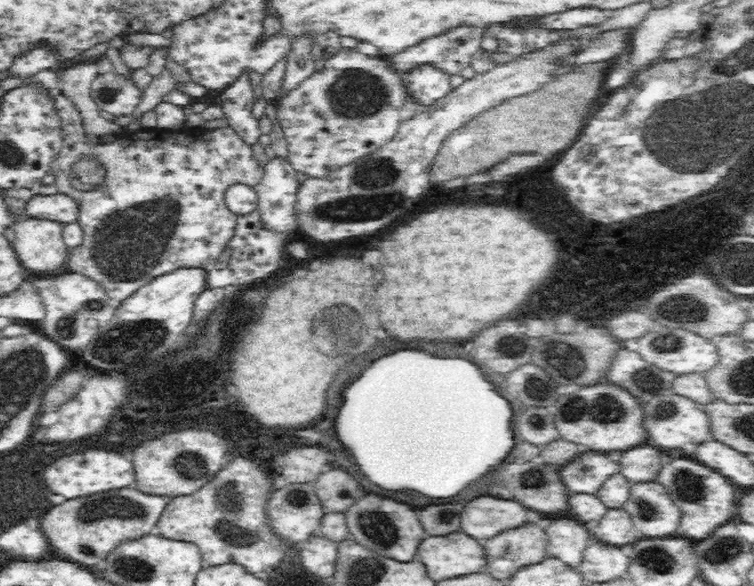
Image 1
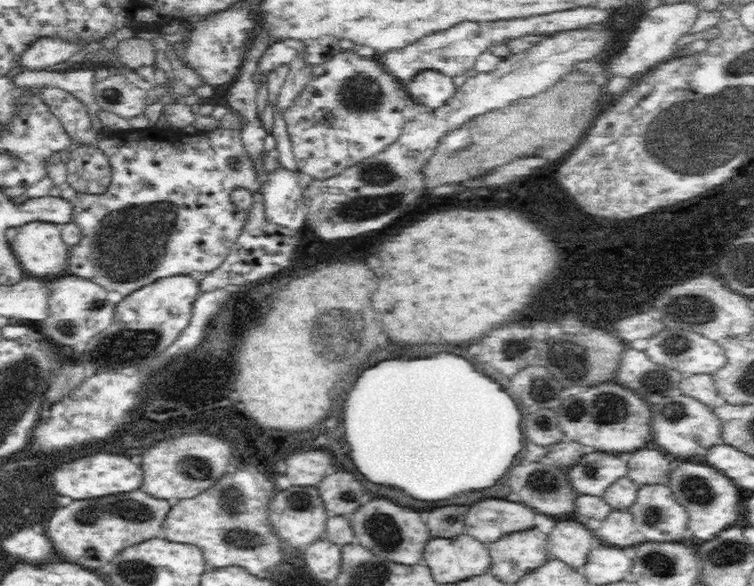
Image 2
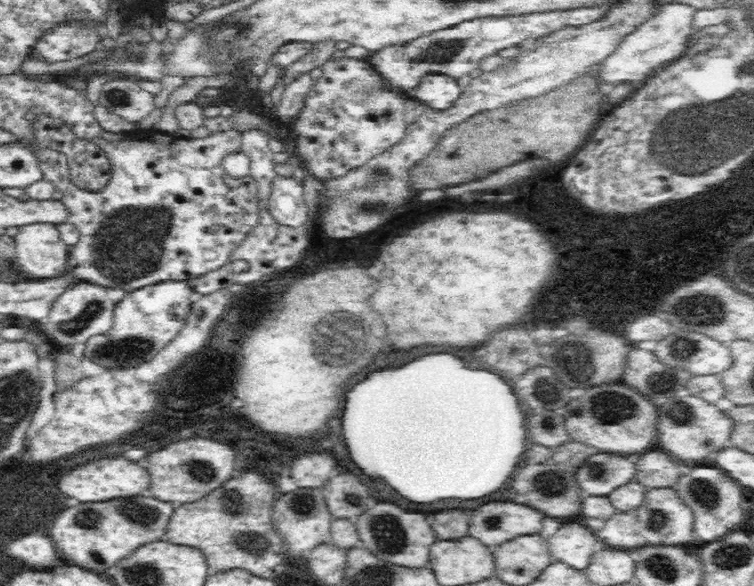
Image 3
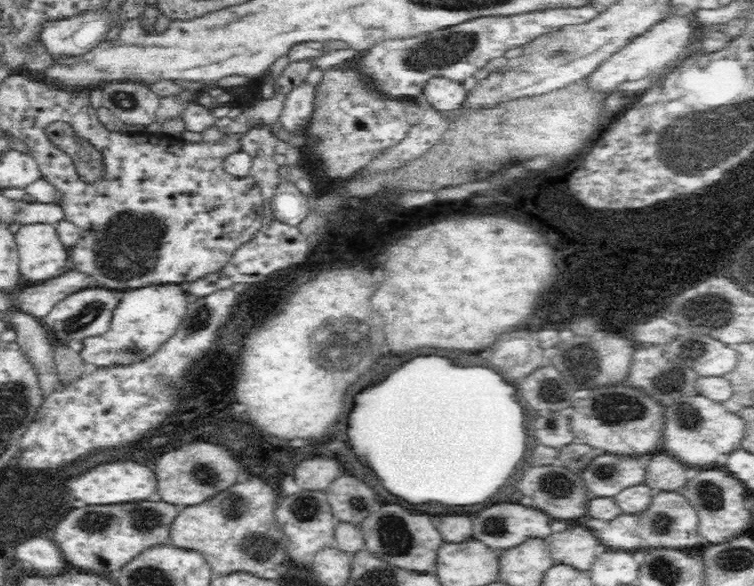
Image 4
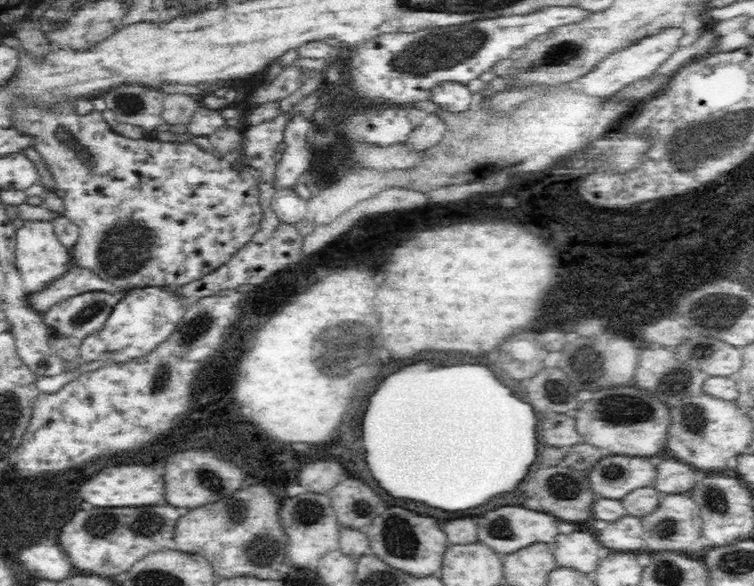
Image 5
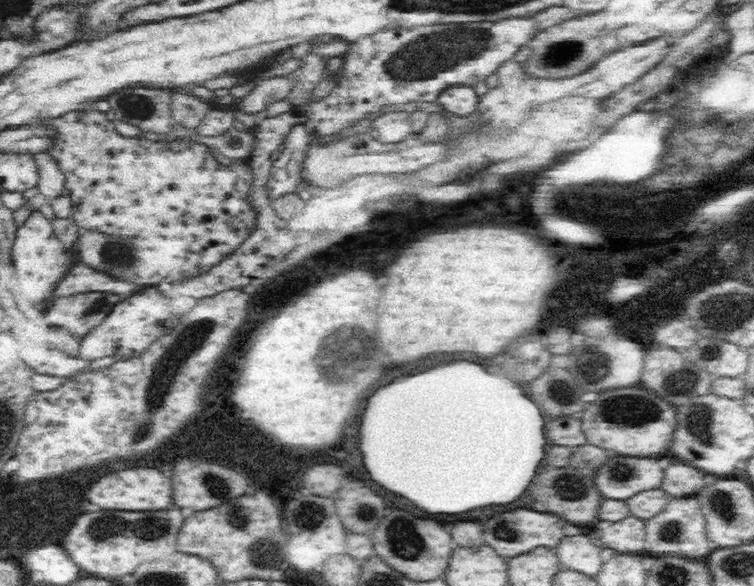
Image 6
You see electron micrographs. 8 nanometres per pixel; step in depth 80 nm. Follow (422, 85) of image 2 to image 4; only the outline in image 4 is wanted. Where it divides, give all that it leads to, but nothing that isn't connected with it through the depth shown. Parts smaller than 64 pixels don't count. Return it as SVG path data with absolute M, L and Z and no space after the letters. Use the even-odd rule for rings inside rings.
M432 78L423 91L422 103L436 112L450 113L461 109L466 102L468 90L460 83L446 78Z

